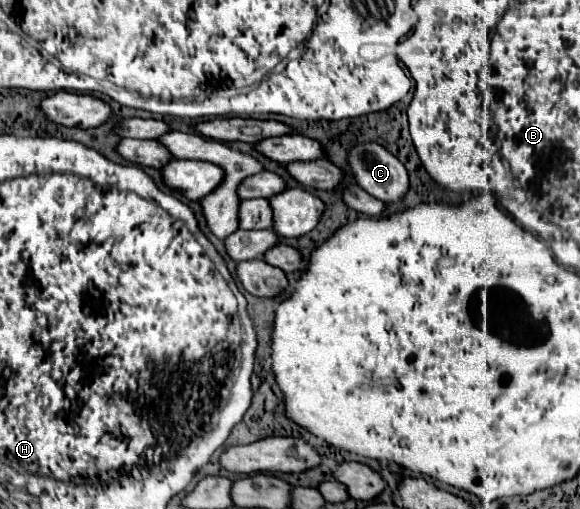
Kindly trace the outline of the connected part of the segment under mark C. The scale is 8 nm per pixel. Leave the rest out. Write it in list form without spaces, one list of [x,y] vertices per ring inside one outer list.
[[[378,143],[356,145],[348,155],[358,185],[384,203],[406,197],[410,179],[406,167]]]

